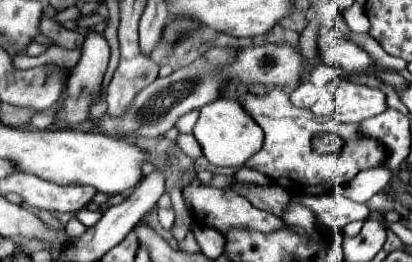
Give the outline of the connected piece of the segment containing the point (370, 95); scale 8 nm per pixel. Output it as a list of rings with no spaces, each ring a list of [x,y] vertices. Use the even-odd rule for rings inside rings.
[[[338,81],[336,83],[336,91],[333,94],[331,92],[333,89],[331,85],[333,84],[326,84],[324,90],[318,89],[316,103],[320,99],[324,99],[324,101],[332,99],[334,101],[334,97],[336,97],[336,106],[334,101],[334,113],[332,115],[318,115],[318,117],[338,117],[344,123],[360,123],[360,121],[364,121],[368,117],[374,117],[374,115],[378,115],[378,113],[382,113],[382,111],[388,109],[386,95],[380,89],[374,89],[374,87],[368,87],[368,85],[362,85],[362,83],[354,83],[354,81]]]

